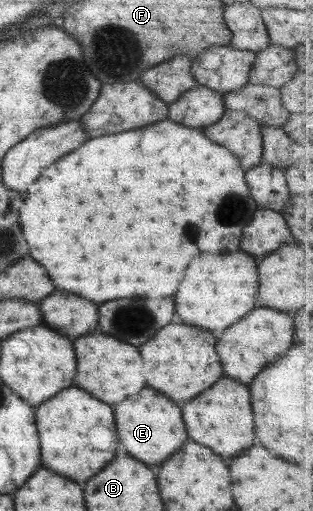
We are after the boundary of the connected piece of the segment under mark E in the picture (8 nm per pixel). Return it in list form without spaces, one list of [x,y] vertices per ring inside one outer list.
[[[143,388],[138,394],[116,404],[114,424],[116,424],[116,434],[120,444],[126,448],[126,452],[132,458],[144,464],[160,464],[188,438],[182,424],[180,408],[174,406],[174,402],[170,402],[166,396],[160,396],[159,392],[152,392],[151,388]]]

